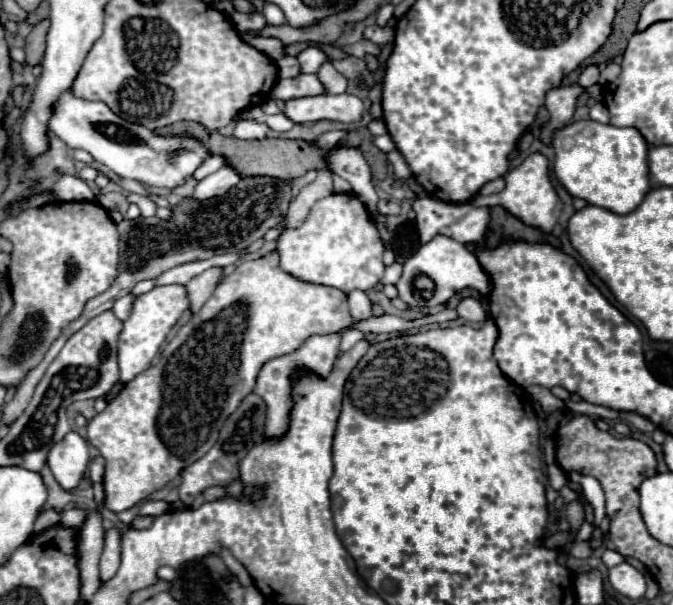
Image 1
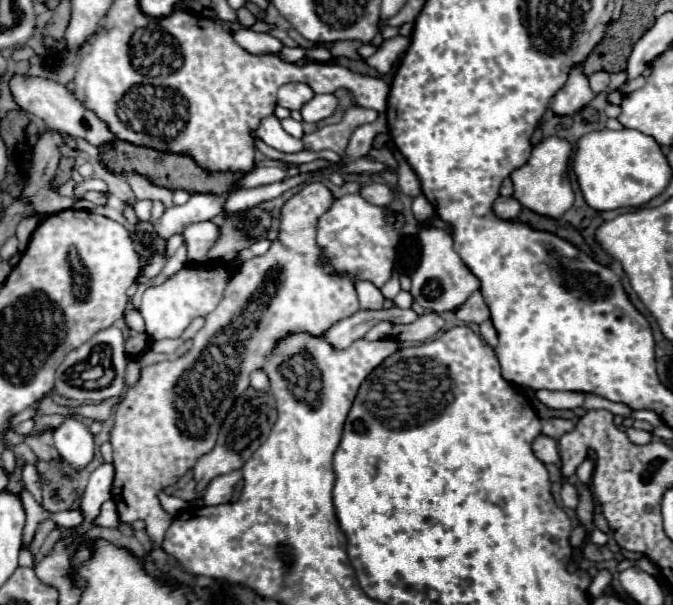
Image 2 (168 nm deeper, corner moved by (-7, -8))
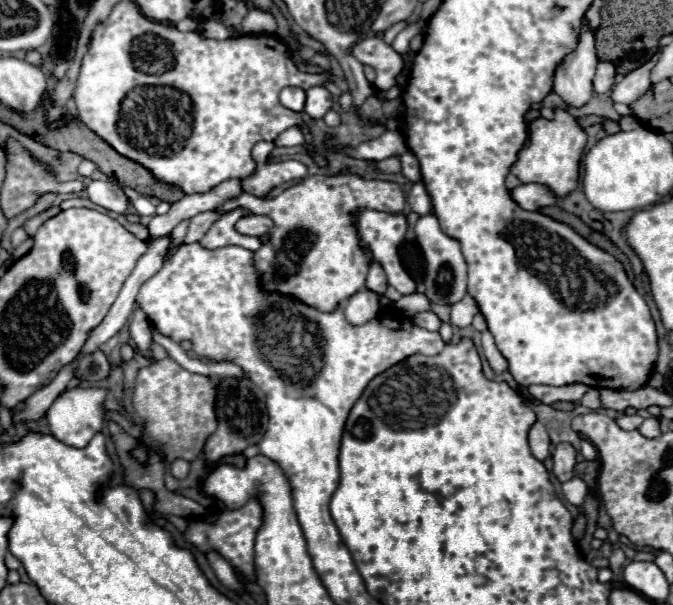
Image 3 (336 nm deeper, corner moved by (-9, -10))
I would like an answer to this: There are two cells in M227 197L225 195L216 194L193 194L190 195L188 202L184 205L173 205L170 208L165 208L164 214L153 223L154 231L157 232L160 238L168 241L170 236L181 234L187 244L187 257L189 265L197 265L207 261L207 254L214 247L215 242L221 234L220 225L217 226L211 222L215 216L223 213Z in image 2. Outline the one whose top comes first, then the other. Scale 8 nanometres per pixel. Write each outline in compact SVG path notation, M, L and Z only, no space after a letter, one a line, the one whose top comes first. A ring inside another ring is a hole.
M193 194L184 205L165 208L164 214L153 223L154 231L168 241L174 234L183 234L191 224L211 221L223 213L227 197L216 194Z
M203 221L191 224L181 234L187 244L189 265L197 265L207 261L207 254L214 247L221 234L220 225L214 222Z

